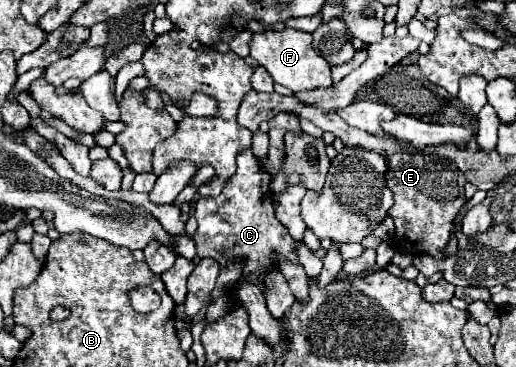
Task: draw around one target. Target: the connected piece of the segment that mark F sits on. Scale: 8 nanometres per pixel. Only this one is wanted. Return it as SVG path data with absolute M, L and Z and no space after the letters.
M266 29L262 33L252 33L250 41L250 55L266 67L266 71L272 75L274 83L280 83L288 87L290 91L308 91L308 89L318 89L318 87L332 87L330 79L330 65L326 59L322 59L314 49L312 49L312 35L298 31L298 29L280 29L272 31Z

